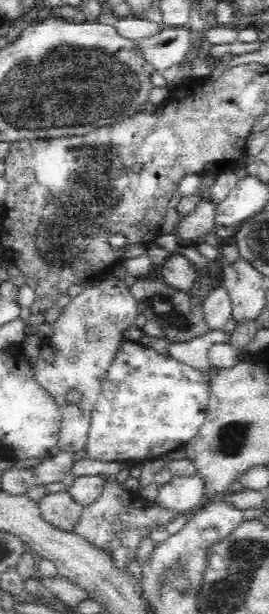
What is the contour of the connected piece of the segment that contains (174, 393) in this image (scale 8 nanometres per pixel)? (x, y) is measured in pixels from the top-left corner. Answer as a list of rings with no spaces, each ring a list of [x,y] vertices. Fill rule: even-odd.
[[[122,339],[91,413],[87,455],[132,464],[183,449],[205,422],[210,392],[210,371],[200,371],[144,343]]]

